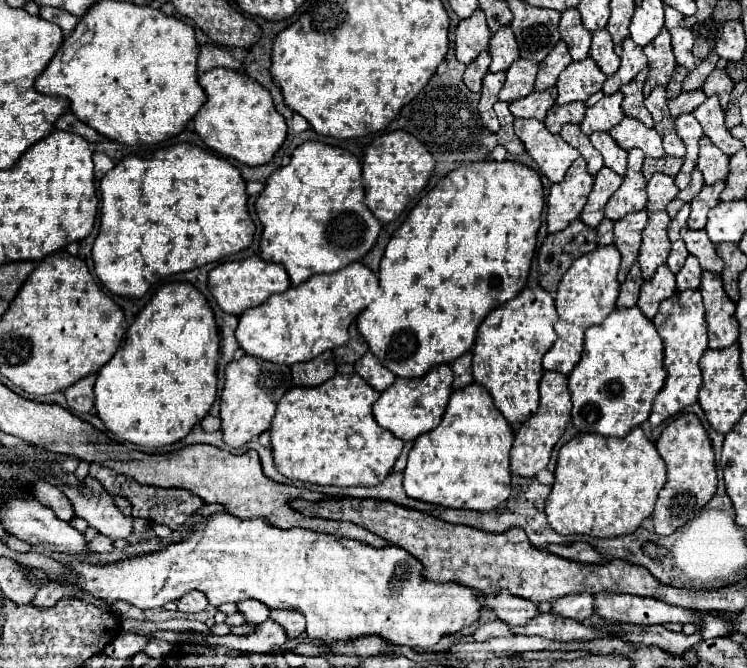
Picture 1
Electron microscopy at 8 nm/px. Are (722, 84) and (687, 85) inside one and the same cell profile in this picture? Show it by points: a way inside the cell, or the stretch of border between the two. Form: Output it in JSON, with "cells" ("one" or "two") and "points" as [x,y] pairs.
{"cells":"two","points":[[702,89],[704,83],[706,82],[706,79],[710,76],[710,73],[712,73],[712,71],[714,71],[714,69],[716,68]]}

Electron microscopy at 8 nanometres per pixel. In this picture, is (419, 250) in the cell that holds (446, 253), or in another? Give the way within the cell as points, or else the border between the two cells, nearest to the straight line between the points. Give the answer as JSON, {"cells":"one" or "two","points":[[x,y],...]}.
{"cells":"one","points":[[432,255]]}

